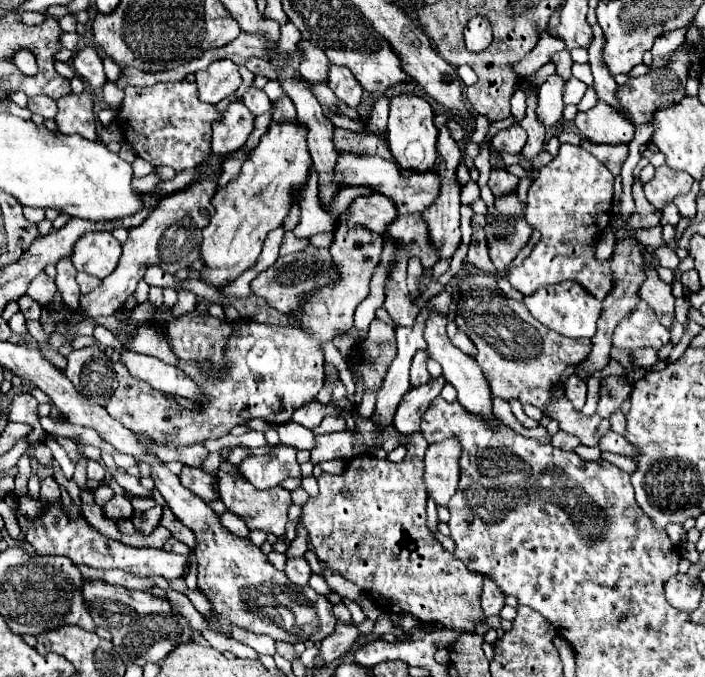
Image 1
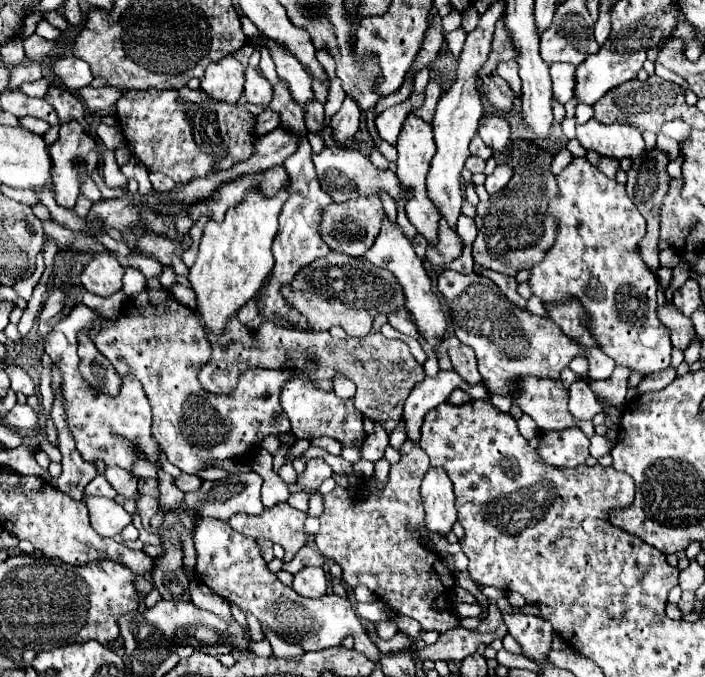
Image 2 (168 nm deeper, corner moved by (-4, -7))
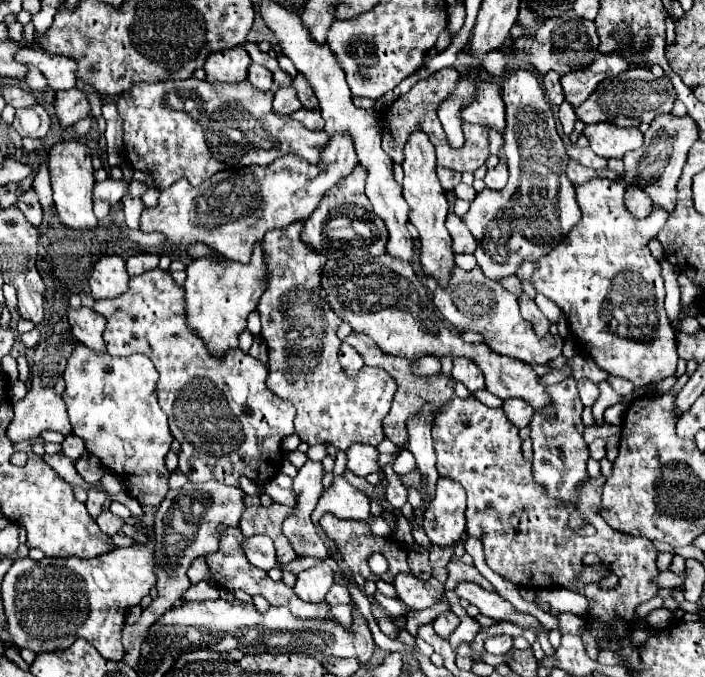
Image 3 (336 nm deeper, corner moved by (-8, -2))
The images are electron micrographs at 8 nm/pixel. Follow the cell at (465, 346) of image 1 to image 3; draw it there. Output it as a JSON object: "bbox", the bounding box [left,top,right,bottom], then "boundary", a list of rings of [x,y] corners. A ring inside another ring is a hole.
{"bbox":[453,359,485,393],"boundary":[[[455,359],[453,361],[453,379],[463,383],[471,393],[479,391],[485,387],[485,381],[483,381],[483,375],[481,371],[477,371],[477,367],[473,367],[473,363],[469,363],[469,359]]]}

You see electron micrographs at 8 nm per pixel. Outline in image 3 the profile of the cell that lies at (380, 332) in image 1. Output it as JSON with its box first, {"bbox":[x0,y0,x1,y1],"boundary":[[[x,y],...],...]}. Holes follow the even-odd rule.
{"bbox":[411,355,441,376],"boundary":[[[433,355],[421,357],[418,362],[411,366],[413,373],[417,376],[431,376],[441,372],[441,362]]]}

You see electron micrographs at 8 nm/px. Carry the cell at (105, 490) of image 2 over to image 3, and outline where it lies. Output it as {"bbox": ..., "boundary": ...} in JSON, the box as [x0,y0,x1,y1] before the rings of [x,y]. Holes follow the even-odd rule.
{"bbox":[87,485,105,519],"boundary":[[[95,485],[87,491],[87,511],[89,515],[95,519],[99,513],[101,513],[101,507],[105,503],[105,491],[97,489]]]}

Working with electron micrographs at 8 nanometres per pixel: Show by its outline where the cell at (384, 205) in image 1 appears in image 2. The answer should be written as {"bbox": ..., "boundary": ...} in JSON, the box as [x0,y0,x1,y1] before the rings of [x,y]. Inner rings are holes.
{"bbox":[321,196,385,258],"boundary":[[[379,196],[357,198],[357,200],[343,202],[343,204],[333,202],[329,208],[325,208],[321,232],[325,232],[325,242],[329,244],[331,250],[357,258],[357,256],[363,256],[365,250],[369,250],[373,246],[373,240],[377,238],[377,234],[381,230],[383,218],[385,218],[385,212],[383,212],[383,204],[381,204]]]}

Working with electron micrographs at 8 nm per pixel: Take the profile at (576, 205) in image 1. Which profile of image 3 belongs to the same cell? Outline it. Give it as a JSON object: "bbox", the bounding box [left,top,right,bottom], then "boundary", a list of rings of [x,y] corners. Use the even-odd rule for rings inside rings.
{"bbox":[517,179,679,387],"boundary":[[[591,179],[575,191],[579,207],[583,211],[581,221],[555,249],[551,249],[535,265],[523,263],[517,271],[517,277],[531,283],[537,293],[543,293],[547,299],[559,305],[569,323],[569,331],[575,337],[577,349],[589,355],[609,375],[627,379],[635,387],[645,387],[649,383],[657,383],[675,375],[679,357],[675,333],[663,307],[665,289],[661,267],[647,249],[647,241],[653,239],[663,228],[665,221],[669,219],[669,211],[653,205],[653,211],[645,219],[633,217],[623,205],[625,183],[617,183],[611,179]]]}

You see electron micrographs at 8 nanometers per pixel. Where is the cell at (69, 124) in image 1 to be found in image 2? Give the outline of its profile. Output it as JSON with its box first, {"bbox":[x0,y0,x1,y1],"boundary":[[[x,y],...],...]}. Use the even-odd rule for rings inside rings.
{"bbox":[49,120,99,208],"boundary":[[[77,120],[61,124],[57,142],[49,148],[53,156],[53,190],[57,204],[73,208],[79,196],[79,176],[73,172],[73,160],[83,156],[89,168],[99,166],[99,142],[95,136],[83,130]]]}

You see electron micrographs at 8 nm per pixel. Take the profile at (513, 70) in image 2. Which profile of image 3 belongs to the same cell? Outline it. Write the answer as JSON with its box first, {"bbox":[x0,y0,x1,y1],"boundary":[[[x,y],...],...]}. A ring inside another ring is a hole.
{"bbox":[481,49,507,77],"boundary":[[[499,49],[489,51],[481,61],[483,61],[481,67],[489,75],[493,75],[493,77],[503,77],[505,75],[505,67],[507,67],[507,55],[505,55],[505,51],[499,51]]]}

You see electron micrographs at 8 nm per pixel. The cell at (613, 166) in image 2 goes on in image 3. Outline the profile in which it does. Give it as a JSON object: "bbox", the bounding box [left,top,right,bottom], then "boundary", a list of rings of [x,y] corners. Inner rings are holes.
{"bbox":[567,145,607,169],"boundary":[[[571,145],[571,147],[567,149],[567,155],[569,155],[573,161],[577,161],[579,165],[583,165],[583,167],[605,169],[605,165],[607,165],[607,161],[601,159],[601,157],[597,157],[597,155],[593,155],[593,151],[589,151],[589,147],[579,149],[577,145]]]}

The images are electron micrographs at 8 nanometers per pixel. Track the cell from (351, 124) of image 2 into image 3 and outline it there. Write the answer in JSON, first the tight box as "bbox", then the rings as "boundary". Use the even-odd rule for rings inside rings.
{"bbox":[139,135,357,263],"boundary":[[[337,135],[327,143],[317,165],[305,163],[305,159],[297,159],[295,155],[285,155],[265,167],[253,165],[219,171],[197,187],[179,179],[173,187],[161,191],[155,207],[141,213],[139,229],[143,233],[157,231],[175,247],[189,249],[203,243],[225,259],[249,263],[253,247],[263,241],[267,231],[307,221],[323,195],[339,179],[347,177],[355,165],[357,155],[353,155],[353,143],[349,143],[345,135]]]}

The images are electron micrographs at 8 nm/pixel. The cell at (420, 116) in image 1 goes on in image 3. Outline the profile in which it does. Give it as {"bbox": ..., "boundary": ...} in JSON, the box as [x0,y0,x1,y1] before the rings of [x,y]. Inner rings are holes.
{"bbox":[403,131,455,287],"boundary":[[[421,131],[413,133],[405,145],[405,161],[403,161],[403,197],[409,205],[409,221],[419,231],[419,259],[423,273],[427,277],[433,277],[439,287],[445,287],[451,279],[451,273],[455,269],[455,253],[451,249],[451,237],[445,229],[445,217],[447,217],[447,197],[443,187],[439,185],[439,179],[435,175],[435,147],[429,141],[429,137]]]}

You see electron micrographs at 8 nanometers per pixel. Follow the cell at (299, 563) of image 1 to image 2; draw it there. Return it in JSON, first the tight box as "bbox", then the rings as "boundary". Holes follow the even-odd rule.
{"bbox":[293,568,325,598],"boundary":[[[303,568],[293,578],[293,588],[305,598],[325,596],[325,572],[323,568]]]}

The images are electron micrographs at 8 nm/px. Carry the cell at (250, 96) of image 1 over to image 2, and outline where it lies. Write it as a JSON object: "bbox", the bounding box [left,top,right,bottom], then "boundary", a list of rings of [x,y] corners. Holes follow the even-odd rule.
{"bbox":[245,51,273,108],"boundary":[[[255,51],[249,58],[249,65],[245,70],[245,76],[247,76],[247,82],[245,82],[245,100],[251,102],[251,104],[257,104],[257,106],[265,106],[269,108],[271,100],[273,100],[273,86],[261,78],[256,72],[256,67],[260,62],[260,52]]]}

